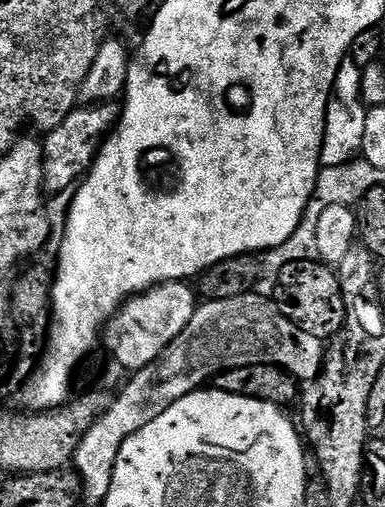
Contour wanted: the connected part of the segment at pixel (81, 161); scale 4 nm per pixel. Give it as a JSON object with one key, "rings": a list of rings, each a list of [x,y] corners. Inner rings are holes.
{"rings":[[[108,102],[102,106],[83,106],[70,112],[54,130],[46,133],[43,145],[44,193],[70,193],[86,177],[99,154],[99,149],[117,123],[117,108]]]}

